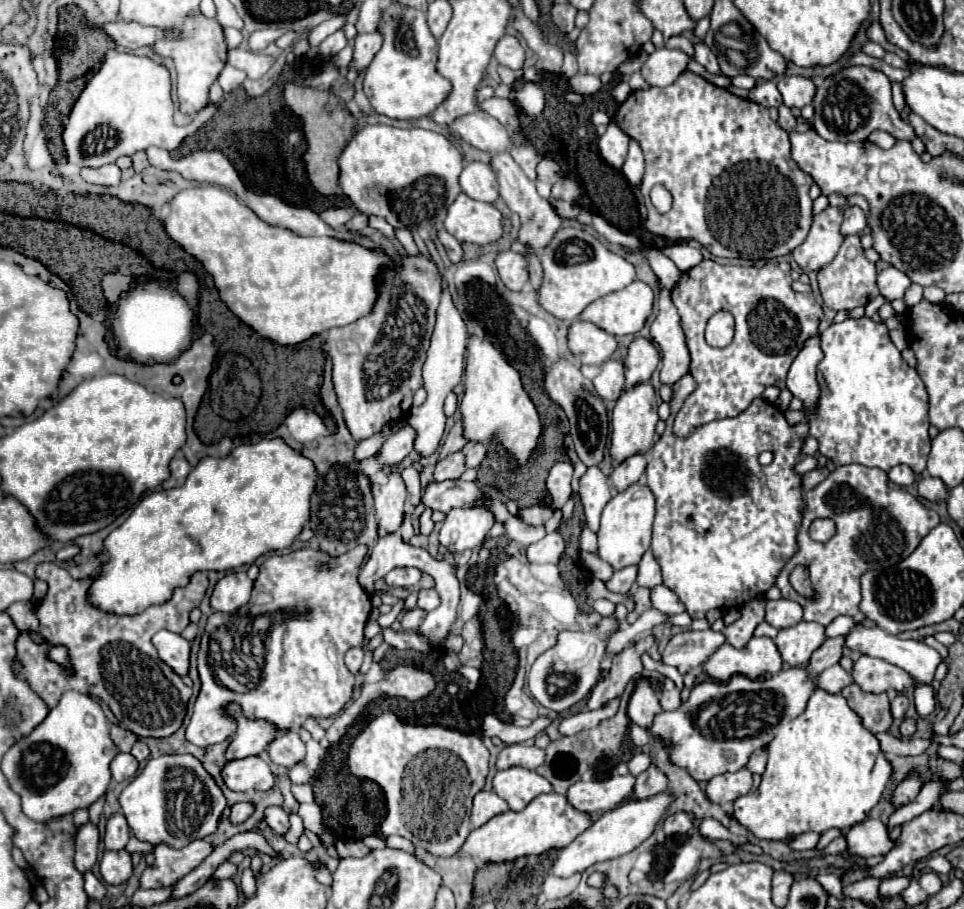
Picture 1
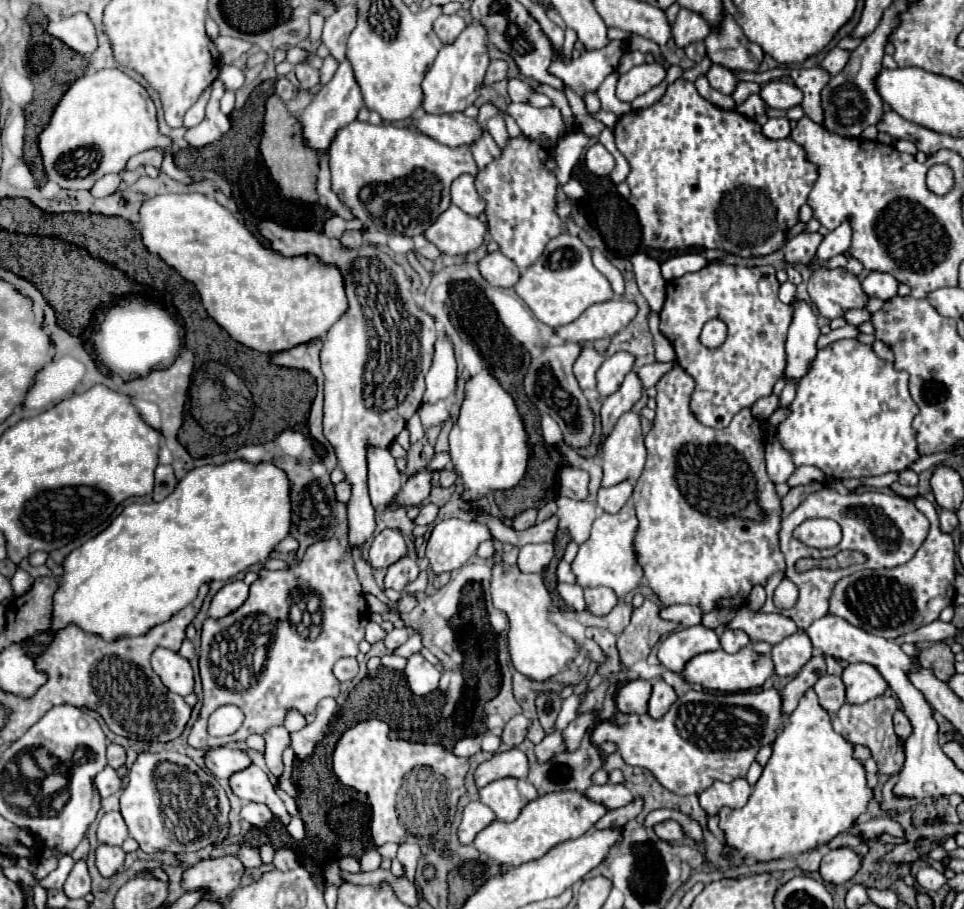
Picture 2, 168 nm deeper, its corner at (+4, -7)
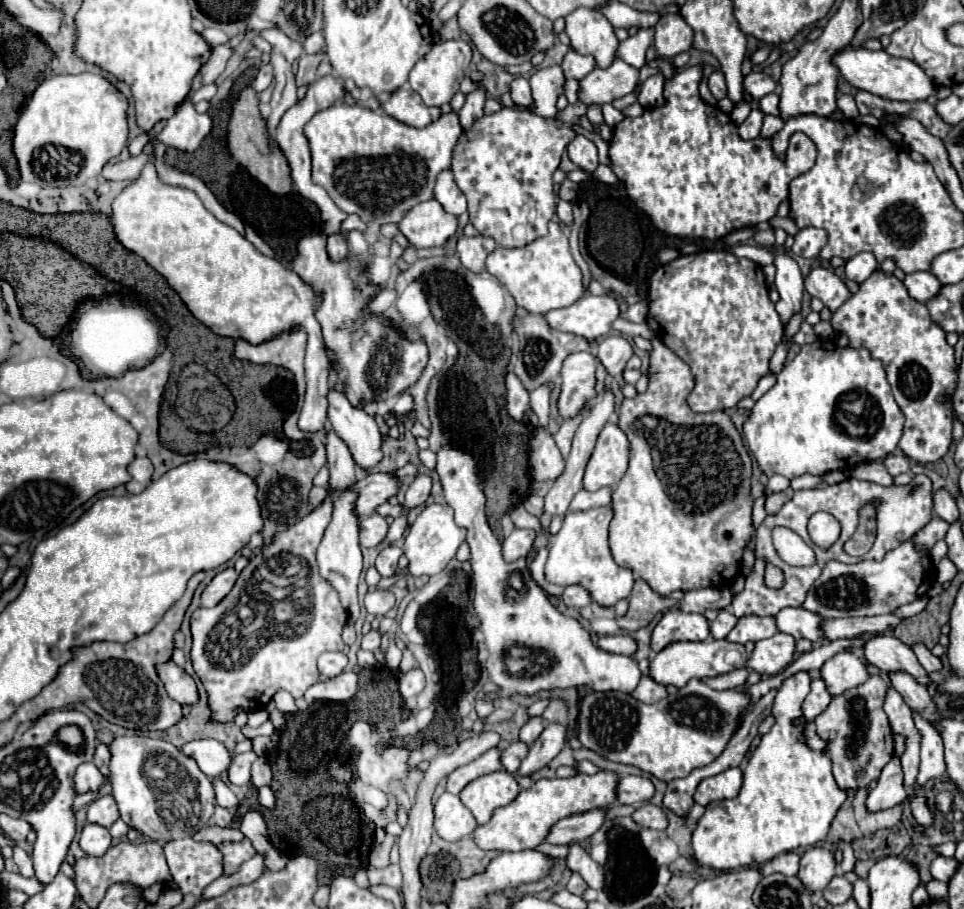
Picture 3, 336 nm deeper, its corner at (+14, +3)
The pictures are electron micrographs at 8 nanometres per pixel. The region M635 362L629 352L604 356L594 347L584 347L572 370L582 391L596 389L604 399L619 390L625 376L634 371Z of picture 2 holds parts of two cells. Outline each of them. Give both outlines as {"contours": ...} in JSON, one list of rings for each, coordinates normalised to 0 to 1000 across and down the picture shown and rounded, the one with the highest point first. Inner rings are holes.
{"contours":[[[[606,382],[602,387],[593,407],[604,430],[609,432],[613,428],[618,428],[618,409],[628,396],[629,392],[621,389],[620,384],[616,382]]],[[[643,386],[629,392],[626,402],[618,409],[618,429],[623,439],[630,438],[642,429],[648,414],[658,408],[659,398],[659,392],[652,387]]]]}

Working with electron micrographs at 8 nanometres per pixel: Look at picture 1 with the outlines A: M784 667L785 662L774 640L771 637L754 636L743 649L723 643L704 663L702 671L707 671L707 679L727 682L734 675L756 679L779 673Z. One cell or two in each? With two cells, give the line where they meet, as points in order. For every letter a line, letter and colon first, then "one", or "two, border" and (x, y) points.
A: one

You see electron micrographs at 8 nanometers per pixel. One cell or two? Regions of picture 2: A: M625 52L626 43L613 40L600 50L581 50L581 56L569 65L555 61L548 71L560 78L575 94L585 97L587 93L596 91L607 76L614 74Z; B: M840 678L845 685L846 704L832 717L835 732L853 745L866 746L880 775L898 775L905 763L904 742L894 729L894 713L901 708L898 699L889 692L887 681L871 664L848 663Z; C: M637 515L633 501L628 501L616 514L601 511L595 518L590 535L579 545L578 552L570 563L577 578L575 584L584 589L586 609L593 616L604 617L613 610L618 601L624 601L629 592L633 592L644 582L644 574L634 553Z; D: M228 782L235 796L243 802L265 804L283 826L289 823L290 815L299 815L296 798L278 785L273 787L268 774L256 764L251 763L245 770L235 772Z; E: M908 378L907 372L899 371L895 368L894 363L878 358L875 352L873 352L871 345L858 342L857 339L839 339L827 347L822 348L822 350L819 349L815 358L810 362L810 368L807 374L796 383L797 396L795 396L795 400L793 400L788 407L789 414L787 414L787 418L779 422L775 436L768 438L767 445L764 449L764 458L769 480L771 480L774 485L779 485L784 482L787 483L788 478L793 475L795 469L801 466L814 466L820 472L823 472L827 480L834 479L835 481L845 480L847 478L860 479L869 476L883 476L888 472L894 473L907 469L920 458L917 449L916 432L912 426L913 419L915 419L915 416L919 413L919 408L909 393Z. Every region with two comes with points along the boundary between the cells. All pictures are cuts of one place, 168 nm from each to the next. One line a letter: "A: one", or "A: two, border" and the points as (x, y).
A: one
B: two, border (888, 692), (886, 691), (881, 695), (867, 699), (863, 703), (846, 703)
C: two, border (584, 589), (588, 586), (604, 585), (614, 592), (618, 600)
D: two, border (274, 787), (286, 811), (290, 814)
E: two, border (775, 436), (775, 439), (790, 455), (792, 463), (796, 467)

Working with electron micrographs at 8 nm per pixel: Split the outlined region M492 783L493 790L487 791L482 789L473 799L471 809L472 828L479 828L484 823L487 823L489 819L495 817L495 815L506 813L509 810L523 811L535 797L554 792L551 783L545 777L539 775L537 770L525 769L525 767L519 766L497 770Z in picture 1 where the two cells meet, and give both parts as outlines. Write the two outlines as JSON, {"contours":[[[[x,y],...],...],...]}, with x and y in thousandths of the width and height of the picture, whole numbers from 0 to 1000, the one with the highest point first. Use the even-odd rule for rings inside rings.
{"contours":[[[[538,843],[516,847],[510,861],[510,870],[526,881],[532,892],[543,892],[555,877],[575,871],[572,861],[557,847]]],[[[500,868],[491,879],[489,890],[490,911],[497,911],[513,897],[525,894],[528,891],[526,881],[518,877],[513,870]]]]}

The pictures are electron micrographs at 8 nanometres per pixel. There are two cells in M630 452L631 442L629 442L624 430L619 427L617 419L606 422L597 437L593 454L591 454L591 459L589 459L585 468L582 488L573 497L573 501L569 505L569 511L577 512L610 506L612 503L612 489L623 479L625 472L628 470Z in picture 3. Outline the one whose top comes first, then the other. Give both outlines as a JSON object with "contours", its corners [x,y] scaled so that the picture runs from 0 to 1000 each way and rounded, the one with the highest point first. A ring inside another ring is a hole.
{"contours":[[[[640,461],[629,464],[607,515],[604,536],[611,540],[639,536],[651,517],[654,497],[655,486]]],[[[604,536],[594,547],[594,551],[590,556],[590,562],[599,563],[633,557],[635,553],[635,538],[635,536],[624,536],[622,539],[611,540]]]]}

